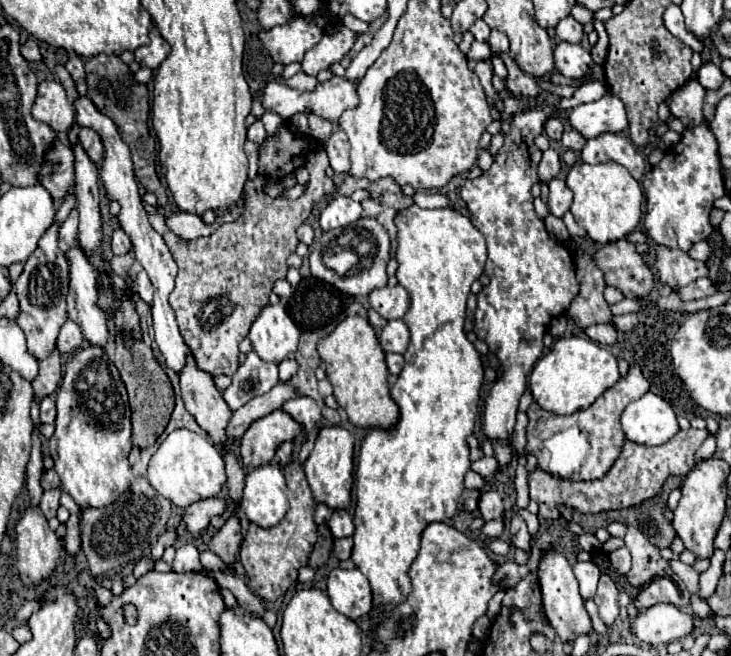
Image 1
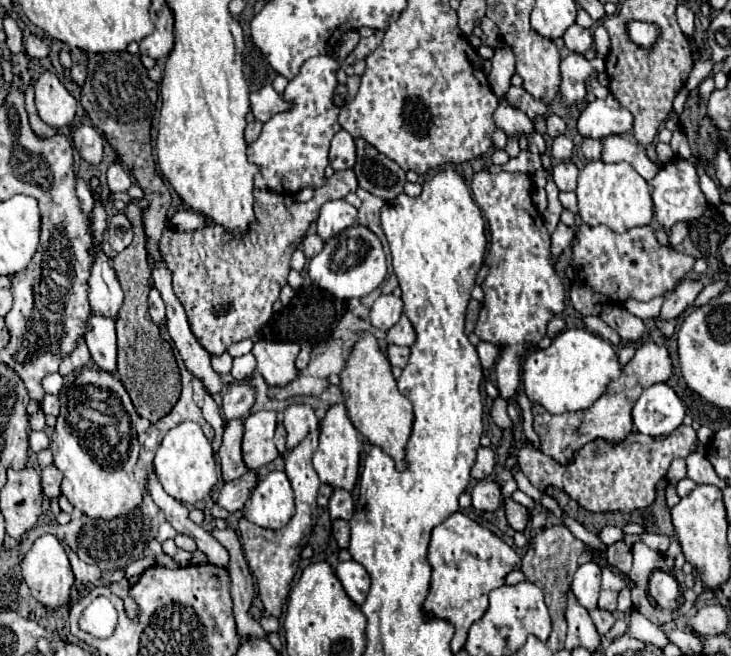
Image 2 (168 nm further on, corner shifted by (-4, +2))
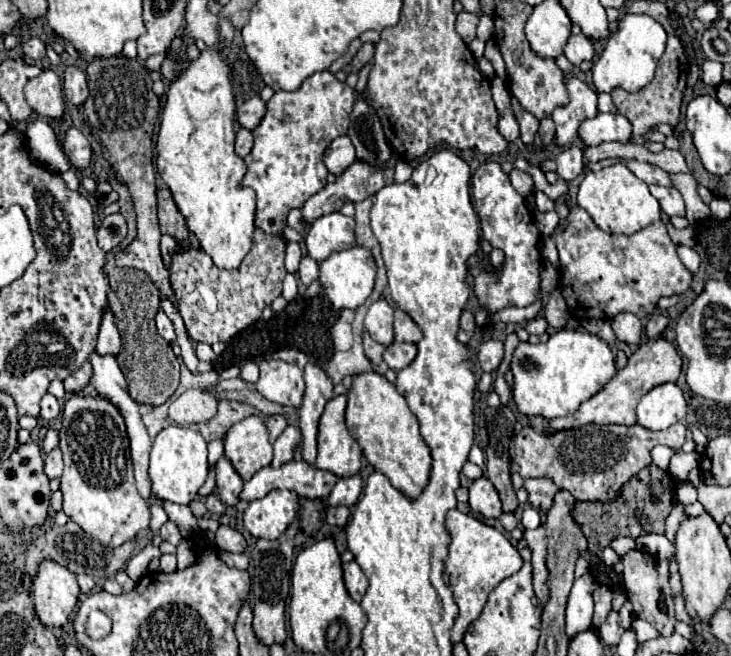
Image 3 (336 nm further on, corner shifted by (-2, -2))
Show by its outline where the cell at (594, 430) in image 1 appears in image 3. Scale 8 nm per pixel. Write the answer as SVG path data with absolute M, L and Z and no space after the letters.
M660 337L656 341L646 341L636 349L636 353L632 353L632 357L628 359L628 365L624 369L620 369L596 395L592 395L592 399L584 401L574 415L552 419L550 429L558 431L558 429L568 429L568 427L580 427L586 423L634 425L636 423L636 405L642 399L642 395L646 395L656 385L676 381L680 371L682 371L682 357L678 355L678 351L674 349L674 345L670 341L666 341L664 337Z

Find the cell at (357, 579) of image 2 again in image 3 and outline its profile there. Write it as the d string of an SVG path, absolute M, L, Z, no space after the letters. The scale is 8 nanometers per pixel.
M356 561L344 563L342 567L344 567L346 589L348 589L350 597L352 597L356 603L360 603L362 597L364 597L364 593L366 593L366 589L368 589L368 579L366 579L366 575L362 573L362 569L360 569L360 565L358 565Z

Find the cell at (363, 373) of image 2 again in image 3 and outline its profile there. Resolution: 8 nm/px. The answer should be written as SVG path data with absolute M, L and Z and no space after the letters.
M364 373L364 375L356 375L352 389L348 391L348 407L346 407L346 427L352 433L352 437L358 441L358 445L362 447L364 457L368 459L368 463L382 475L388 477L388 481L408 499L416 499L424 487L428 485L430 479L430 469L432 469L432 457L430 457L430 449L424 443L424 439L420 437L420 429L418 429L418 419L416 415L408 409L406 399L402 395L398 395L396 387L382 375L378 373Z

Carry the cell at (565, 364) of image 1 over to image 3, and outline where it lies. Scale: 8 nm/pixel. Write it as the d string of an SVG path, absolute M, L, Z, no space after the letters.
M560 329L544 343L522 341L510 363L514 385L512 395L518 411L526 417L566 417L572 415L586 399L596 395L616 373L614 355L606 341L592 333Z

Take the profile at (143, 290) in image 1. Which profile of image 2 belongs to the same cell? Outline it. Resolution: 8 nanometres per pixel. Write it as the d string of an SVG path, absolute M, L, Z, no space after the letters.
M152 287L150 289L150 317L152 317L152 321L158 323L158 325L162 325L164 323L164 313L166 313L164 301L162 301L158 289Z

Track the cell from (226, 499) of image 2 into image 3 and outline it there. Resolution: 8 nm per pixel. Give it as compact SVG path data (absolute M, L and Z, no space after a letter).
M296 459L280 469L262 467L260 471L256 471L254 477L244 483L244 491L240 499L254 501L264 497L272 489L296 491L298 495L308 499L324 499L330 495L336 481L338 475L318 469L316 465L306 463L304 459Z

